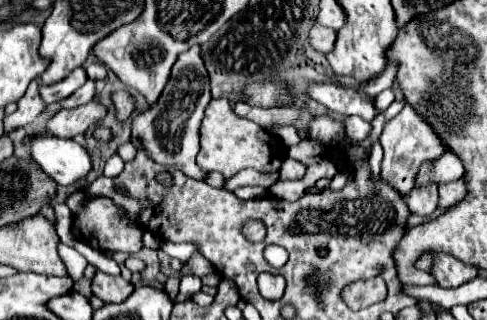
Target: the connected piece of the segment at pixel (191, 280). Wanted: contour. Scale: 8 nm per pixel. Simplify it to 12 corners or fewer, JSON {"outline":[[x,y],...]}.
{"outline":[[196,274],[180,278],[180,292],[172,302],[184,302],[202,288]]}

